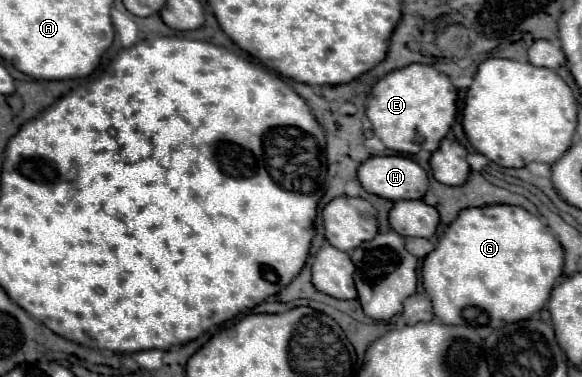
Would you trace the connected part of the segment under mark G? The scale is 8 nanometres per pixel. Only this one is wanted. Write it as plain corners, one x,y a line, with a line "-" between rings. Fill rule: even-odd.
486,205
478,209
464,209
448,231
440,237
436,249
422,263
422,283
426,295
432,301
434,315
446,325
462,323
464,307
478,307
486,311
489,325
499,328
503,325
528,319
540,311
550,297
556,279
562,275
564,249
552,235
552,229
544,225
536,215
522,207
512,205

